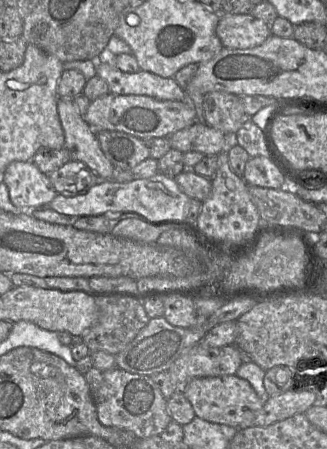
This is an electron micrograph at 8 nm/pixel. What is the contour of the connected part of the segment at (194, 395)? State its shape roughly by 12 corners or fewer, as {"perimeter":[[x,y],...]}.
{"perimeter":[[236,374],[194,378],[183,395],[197,417],[255,427],[264,404]]}

